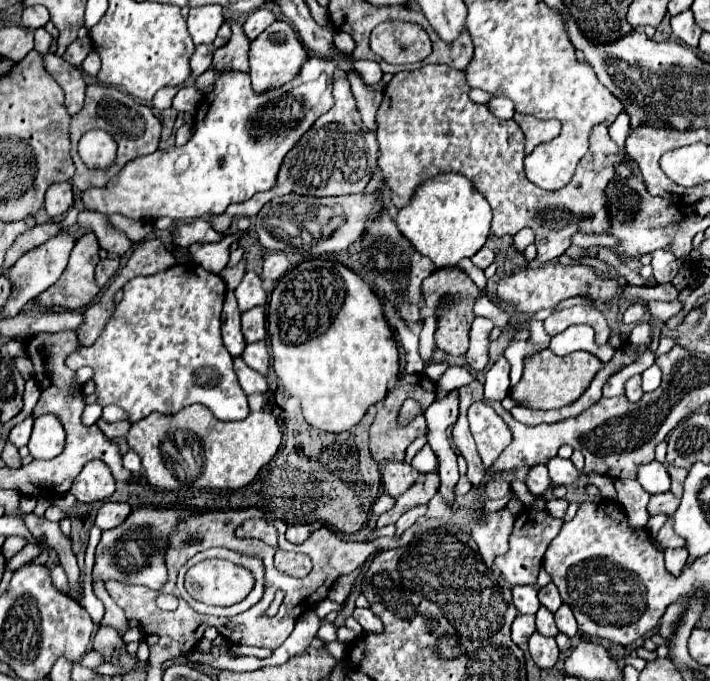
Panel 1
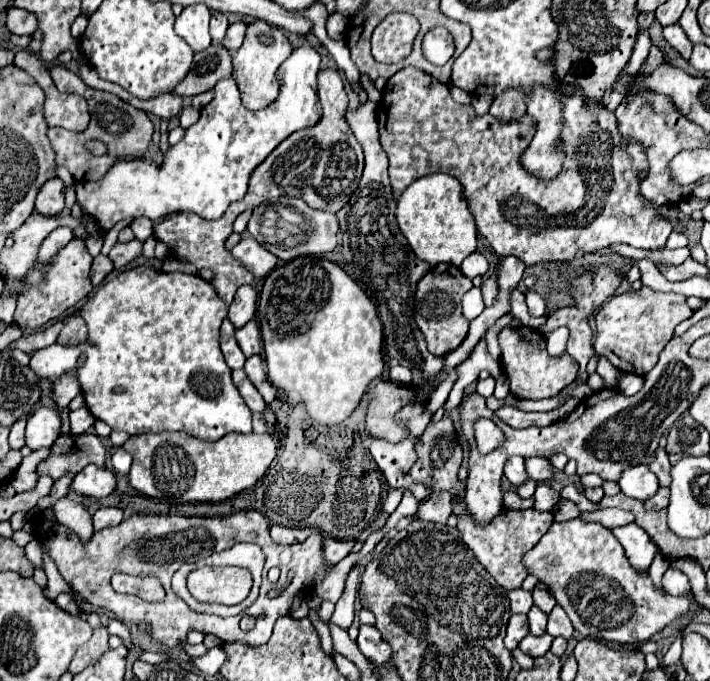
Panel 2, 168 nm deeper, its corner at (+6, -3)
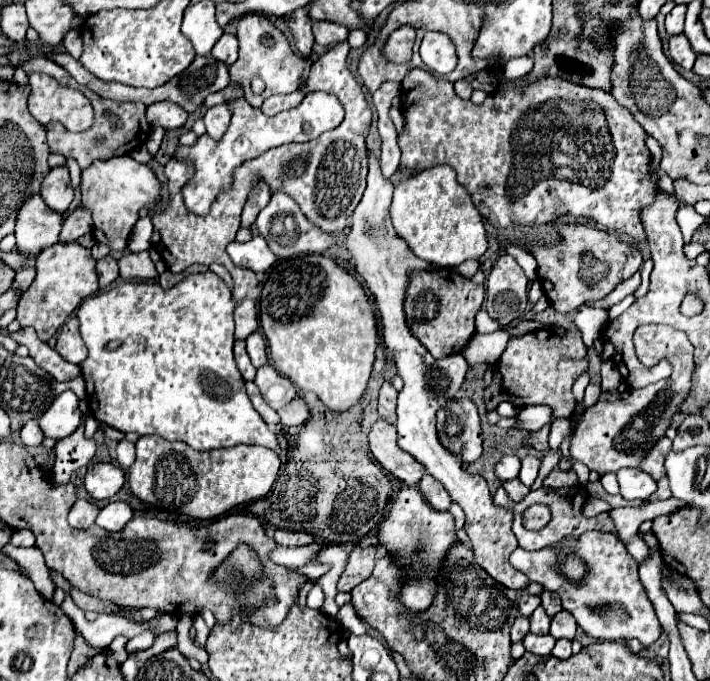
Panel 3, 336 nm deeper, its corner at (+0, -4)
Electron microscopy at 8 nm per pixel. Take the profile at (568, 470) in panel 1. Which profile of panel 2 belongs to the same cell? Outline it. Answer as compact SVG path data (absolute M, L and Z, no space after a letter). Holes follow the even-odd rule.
M525 458L525 472L531 480L547 482L551 478L551 470L553 466L547 458Z

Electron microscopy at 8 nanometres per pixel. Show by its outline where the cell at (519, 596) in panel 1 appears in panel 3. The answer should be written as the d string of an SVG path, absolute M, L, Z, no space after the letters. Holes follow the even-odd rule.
M523 593L521 599L519 599L519 613L525 615L525 617L531 617L533 609L541 605L541 599L539 595L529 595L529 593Z

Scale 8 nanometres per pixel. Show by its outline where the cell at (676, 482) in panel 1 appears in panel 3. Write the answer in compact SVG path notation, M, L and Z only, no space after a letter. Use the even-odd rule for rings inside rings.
M667 437L659 439L655 449L651 449L651 453L647 455L647 459L643 459L641 469L647 471L655 481L659 481L661 477L665 477L665 457L671 451L671 441Z

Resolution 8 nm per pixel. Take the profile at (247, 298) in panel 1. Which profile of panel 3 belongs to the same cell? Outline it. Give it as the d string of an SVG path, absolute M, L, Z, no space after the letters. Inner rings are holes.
M243 299L235 307L235 339L245 339L249 333L259 329L257 303L253 299Z

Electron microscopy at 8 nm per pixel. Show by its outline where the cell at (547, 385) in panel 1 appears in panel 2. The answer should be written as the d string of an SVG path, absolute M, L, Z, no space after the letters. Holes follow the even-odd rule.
M517 326L517 328L503 328L499 334L501 346L501 370L509 378L511 394L517 398L553 398L565 386L569 386L577 378L579 364L569 356L549 356L545 348L545 336L537 328Z

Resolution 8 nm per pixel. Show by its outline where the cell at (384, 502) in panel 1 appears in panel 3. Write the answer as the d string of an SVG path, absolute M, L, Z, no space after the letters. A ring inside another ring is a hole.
M425 475L419 483L417 483L421 495L425 497L425 501L437 509L437 511L447 511L451 505L451 497L449 493L443 489L443 485L439 485L439 481L435 481L431 475Z

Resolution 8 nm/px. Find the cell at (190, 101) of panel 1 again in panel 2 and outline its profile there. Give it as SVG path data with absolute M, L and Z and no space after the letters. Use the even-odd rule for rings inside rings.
M161 94L161 96L155 96L155 98L149 98L149 100L137 100L135 96L125 96L125 102L133 104L135 108L141 108L149 114L155 114L159 118L173 118L181 112L181 104L183 104L183 98L181 96L175 96L175 94Z

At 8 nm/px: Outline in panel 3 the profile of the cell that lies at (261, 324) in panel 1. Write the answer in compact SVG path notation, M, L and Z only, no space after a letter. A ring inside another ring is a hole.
M255 331L255 333L251 333L247 339L247 353L249 353L249 357L251 357L251 363L255 365L255 367L259 367L259 365L265 365L269 359L267 359L267 341L265 341L265 337L259 333L259 331Z

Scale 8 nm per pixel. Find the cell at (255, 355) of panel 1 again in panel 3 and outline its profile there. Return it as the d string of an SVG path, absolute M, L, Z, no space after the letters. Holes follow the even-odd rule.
M267 363L267 365L261 365L261 367L257 369L255 385L259 387L263 399L265 399L273 409L281 409L281 407L285 407L291 399L297 397L295 385L293 385L289 379L285 379L283 375L279 375L269 363Z

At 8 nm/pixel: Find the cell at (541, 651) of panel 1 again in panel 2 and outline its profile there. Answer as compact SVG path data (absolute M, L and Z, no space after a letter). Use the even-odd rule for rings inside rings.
M527 634L527 636L519 642L519 648L521 648L525 654L537 658L537 656L543 656L543 654L551 648L551 642L553 642L553 636L549 636L549 634L543 634L543 636Z

